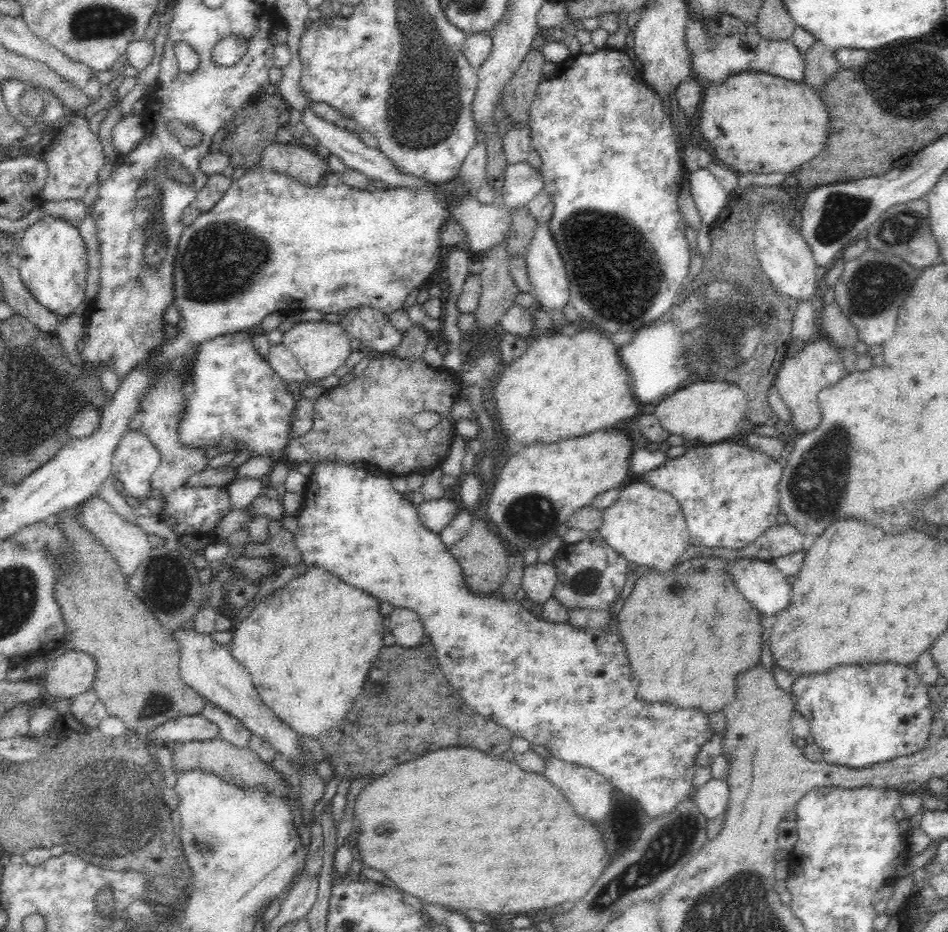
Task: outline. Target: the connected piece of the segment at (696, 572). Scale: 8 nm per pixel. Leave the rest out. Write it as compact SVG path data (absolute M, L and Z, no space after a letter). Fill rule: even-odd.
M702 556L686 560L686 570L672 570L668 574L644 574L646 571L641 571L640 578L635 580L636 586L616 617L616 631L624 643L632 676L636 679L636 697L647 703L698 709L705 715L722 711L735 699L736 674L744 672L744 668L752 668L752 664L758 664L760 660L762 628L758 612L736 590L730 576L726 576L726 566L728 560L724 558ZM690 610L692 620L682 620Z

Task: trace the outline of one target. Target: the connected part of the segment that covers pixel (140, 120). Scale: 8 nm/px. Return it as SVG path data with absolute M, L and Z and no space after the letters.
M130 114L123 116L112 129L112 144L118 156L126 155L136 148L136 144L144 136L144 117Z

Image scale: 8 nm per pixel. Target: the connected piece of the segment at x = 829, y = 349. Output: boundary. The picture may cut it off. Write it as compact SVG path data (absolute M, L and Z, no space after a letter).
M819 335L804 345L802 350L793 357L783 359L773 385L782 395L782 400L790 411L789 422L796 432L805 433L820 424L822 413L817 402L819 392L833 384L838 384L844 375L846 375L846 371L844 371L842 359L840 359L839 349Z

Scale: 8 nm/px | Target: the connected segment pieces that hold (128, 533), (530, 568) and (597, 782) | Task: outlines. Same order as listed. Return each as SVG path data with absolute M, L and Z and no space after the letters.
M100 497L83 502L77 507L79 521L96 537L114 560L120 565L121 571L128 578L136 572L143 560L149 557L151 545L146 539L147 535L136 525L128 523L114 511L112 506Z
M553 561L528 565L523 572L521 588L525 591L527 604L544 604L553 596L557 567Z
M554 757L548 758L545 762L545 778L555 788L560 788L560 792L568 798L568 802L574 804L574 810L580 818L592 820L594 824L600 824L604 818L608 818L608 812L612 808L611 798L614 793L613 785L608 780L605 780L598 772L583 765L568 763Z

